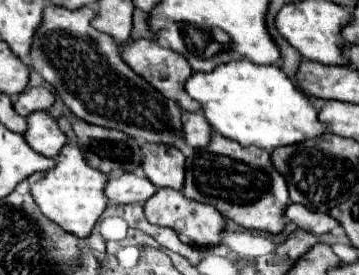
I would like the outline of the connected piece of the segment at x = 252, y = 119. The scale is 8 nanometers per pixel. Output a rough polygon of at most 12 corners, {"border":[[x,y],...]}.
{"border":[[277,66],[193,72],[211,128],[275,150],[325,132]]}

